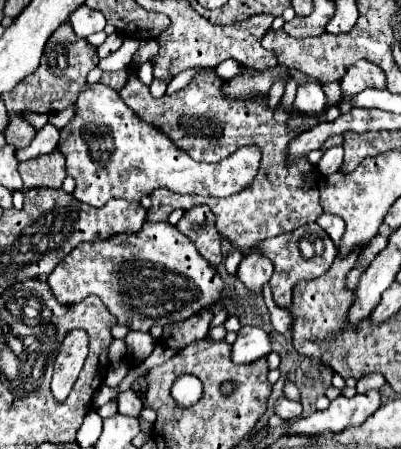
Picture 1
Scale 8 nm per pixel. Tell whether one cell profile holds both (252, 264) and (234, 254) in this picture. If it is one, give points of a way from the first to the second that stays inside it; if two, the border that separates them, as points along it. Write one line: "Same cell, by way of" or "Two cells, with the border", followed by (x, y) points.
Two cells, with the border (236, 275), (240, 262), (243, 260), (244, 252)

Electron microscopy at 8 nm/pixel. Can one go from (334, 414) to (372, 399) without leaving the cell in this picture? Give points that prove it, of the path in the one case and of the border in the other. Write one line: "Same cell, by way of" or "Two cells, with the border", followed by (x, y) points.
Same cell, by way of (359, 402), (373, 400)

